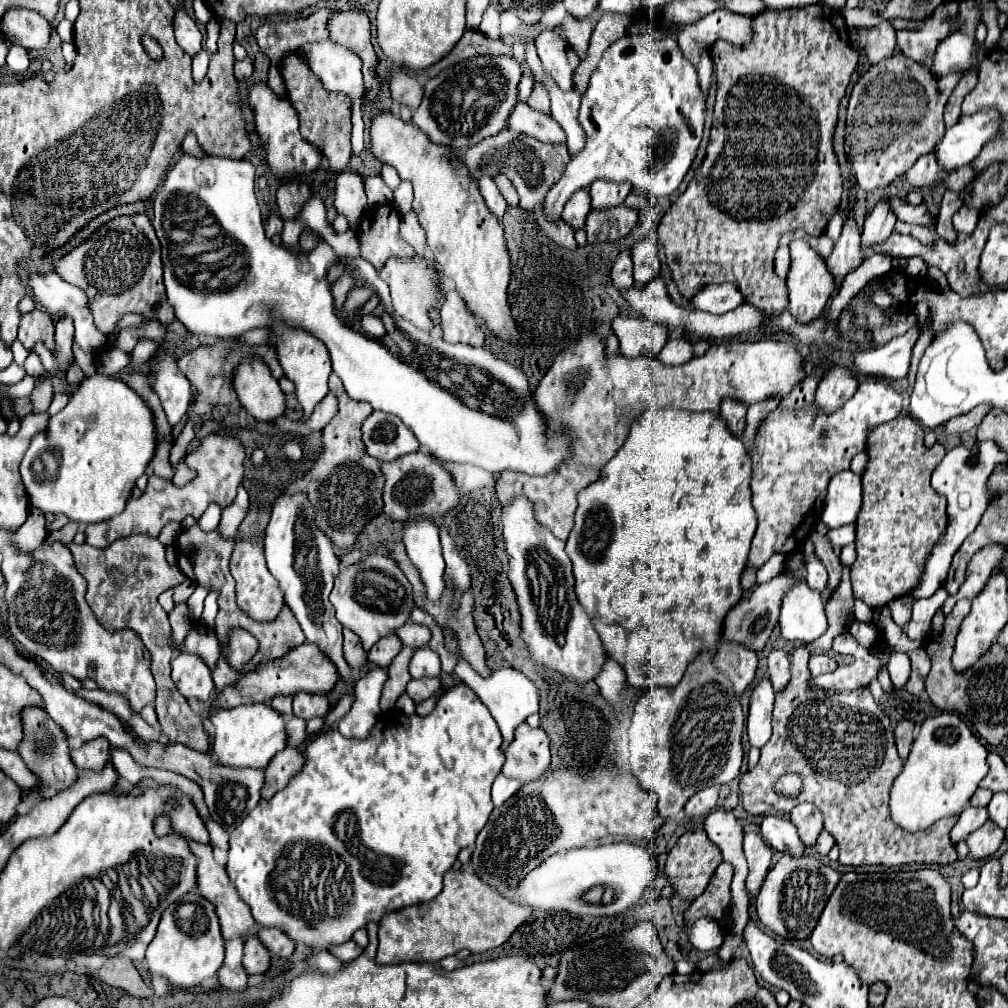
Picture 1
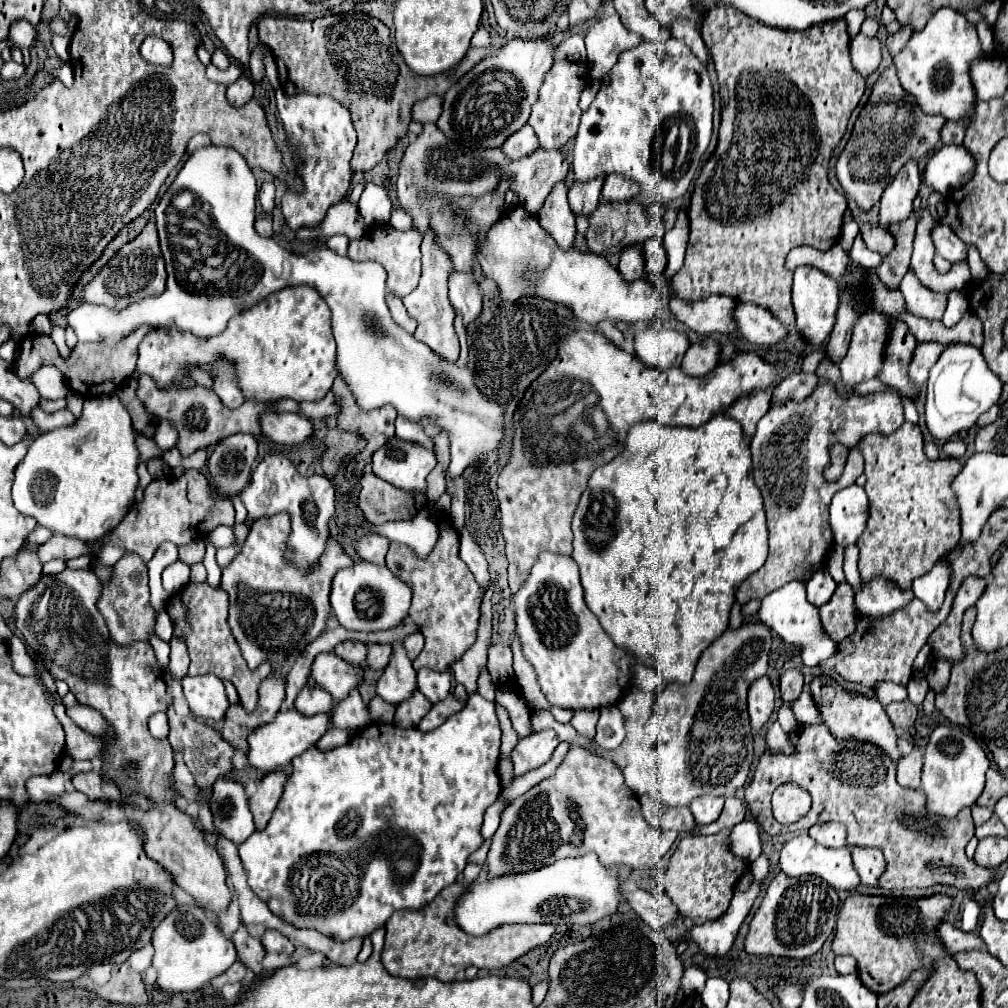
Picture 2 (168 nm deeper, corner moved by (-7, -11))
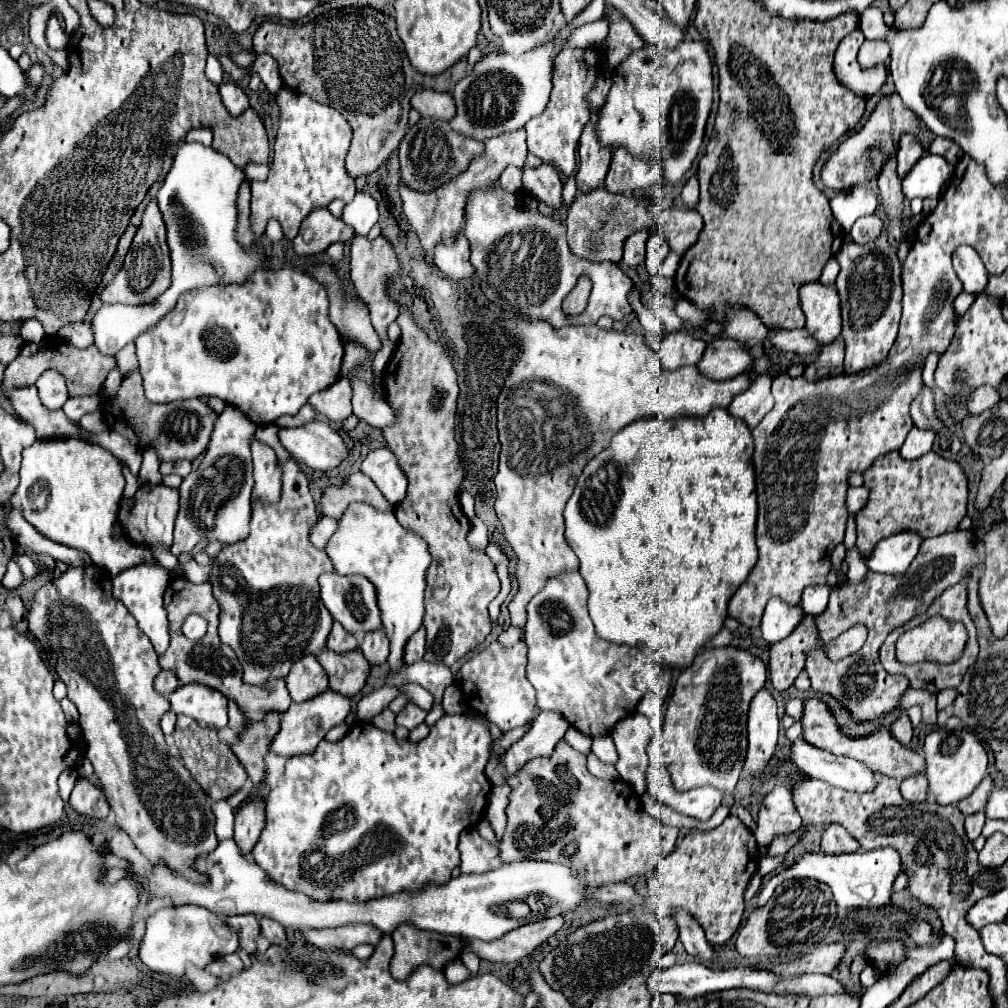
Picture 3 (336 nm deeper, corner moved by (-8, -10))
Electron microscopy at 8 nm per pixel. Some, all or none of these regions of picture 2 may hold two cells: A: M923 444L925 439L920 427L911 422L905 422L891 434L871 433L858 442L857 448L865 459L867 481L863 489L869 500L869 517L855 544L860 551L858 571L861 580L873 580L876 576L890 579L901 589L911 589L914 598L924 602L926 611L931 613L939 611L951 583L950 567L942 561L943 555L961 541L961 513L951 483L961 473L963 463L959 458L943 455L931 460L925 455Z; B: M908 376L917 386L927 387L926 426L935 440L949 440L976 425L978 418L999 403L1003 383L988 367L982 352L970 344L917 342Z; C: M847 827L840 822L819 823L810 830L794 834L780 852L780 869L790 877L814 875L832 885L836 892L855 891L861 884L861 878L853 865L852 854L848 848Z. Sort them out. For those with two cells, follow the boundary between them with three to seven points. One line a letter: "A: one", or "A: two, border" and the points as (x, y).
A: two, border (941, 561), (939, 560), (929, 571), (917, 576), (911, 582), (911, 588)
B: two, border (949, 344), (939, 354), (936, 362), (930, 368), (926, 384)
C: two, border (806, 831), (813, 840), (823, 846), (847, 847)

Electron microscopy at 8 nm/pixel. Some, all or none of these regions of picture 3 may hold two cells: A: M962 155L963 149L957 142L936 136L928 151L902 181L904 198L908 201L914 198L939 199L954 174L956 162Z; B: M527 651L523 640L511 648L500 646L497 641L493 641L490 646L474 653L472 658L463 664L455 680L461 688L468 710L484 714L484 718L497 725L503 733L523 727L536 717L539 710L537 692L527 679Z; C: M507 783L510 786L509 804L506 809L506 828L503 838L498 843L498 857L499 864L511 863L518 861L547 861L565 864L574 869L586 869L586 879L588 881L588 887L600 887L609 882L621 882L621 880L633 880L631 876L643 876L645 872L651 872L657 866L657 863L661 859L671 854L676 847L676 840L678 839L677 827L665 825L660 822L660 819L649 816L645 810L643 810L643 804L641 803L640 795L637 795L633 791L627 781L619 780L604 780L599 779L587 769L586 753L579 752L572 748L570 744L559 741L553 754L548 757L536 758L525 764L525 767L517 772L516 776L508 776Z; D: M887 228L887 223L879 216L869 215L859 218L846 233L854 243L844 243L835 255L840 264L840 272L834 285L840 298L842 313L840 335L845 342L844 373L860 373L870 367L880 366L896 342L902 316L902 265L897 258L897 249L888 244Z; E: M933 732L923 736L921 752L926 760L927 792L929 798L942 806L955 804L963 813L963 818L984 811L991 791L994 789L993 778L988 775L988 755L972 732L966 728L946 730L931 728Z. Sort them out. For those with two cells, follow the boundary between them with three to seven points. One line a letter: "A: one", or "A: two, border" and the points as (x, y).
A: two, border (928, 152), (939, 153), (954, 165)
B: one
C: one
D: two, border (886, 223), (875, 240), (869, 241), (866, 244), (854, 243)
E: two, border (987, 775), (969, 795), (956, 805)

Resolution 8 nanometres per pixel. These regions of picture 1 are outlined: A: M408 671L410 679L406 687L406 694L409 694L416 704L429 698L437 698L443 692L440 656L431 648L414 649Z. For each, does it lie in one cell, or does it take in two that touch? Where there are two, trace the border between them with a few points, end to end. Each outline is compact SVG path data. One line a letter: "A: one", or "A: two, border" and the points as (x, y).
A: two, border (439, 675), (424, 677), (410, 679)

